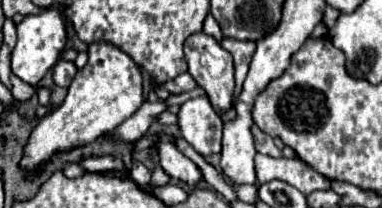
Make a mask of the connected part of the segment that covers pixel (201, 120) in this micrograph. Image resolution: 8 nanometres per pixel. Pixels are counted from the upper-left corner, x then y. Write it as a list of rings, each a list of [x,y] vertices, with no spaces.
[[[198,96],[186,100],[178,112],[178,124],[184,140],[202,156],[216,154],[218,148],[208,144],[208,98]]]

